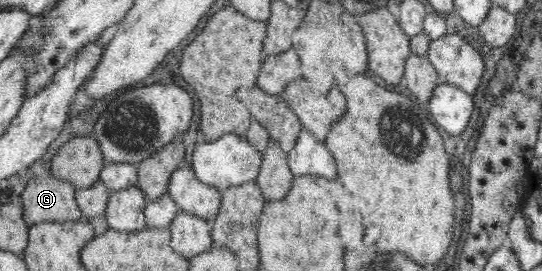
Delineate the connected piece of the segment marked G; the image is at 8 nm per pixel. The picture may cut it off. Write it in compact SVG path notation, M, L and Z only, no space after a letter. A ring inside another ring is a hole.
M53 176L31 177L24 188L22 215L28 225L38 221L82 220L82 212L75 198L77 187Z

